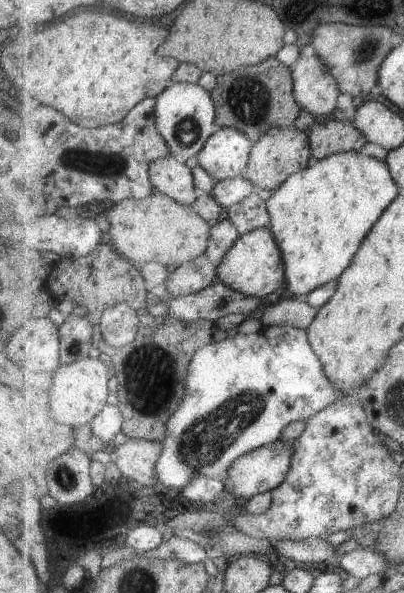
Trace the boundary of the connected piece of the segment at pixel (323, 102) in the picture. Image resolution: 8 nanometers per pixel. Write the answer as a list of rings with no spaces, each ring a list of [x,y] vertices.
[[[315,54],[309,59],[299,58],[292,76],[294,94],[302,109],[315,119],[331,117],[342,92],[329,66]]]

